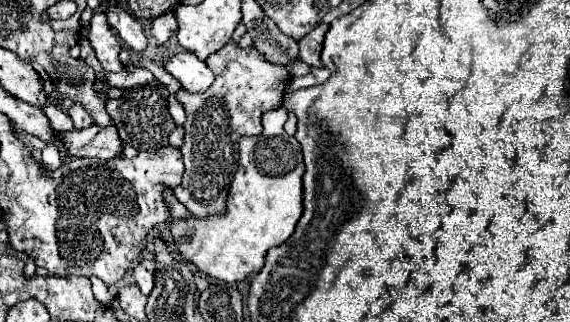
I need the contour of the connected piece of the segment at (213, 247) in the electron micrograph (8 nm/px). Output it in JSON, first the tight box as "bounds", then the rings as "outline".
{"bounds":[169,109,303,283],"outline":[[[285,109],[277,111],[267,111],[263,115],[263,133],[259,137],[241,137],[239,139],[239,171],[235,173],[233,185],[229,189],[227,197],[227,211],[219,217],[189,217],[189,219],[173,219],[169,225],[171,239],[179,251],[179,255],[193,263],[201,273],[225,281],[225,283],[235,283],[243,281],[249,275],[257,273],[263,263],[265,255],[273,245],[283,245],[291,233],[295,231],[295,225],[303,213],[303,155],[301,155],[301,145],[295,137],[287,137],[281,129],[281,119],[279,115],[287,113]]]}

